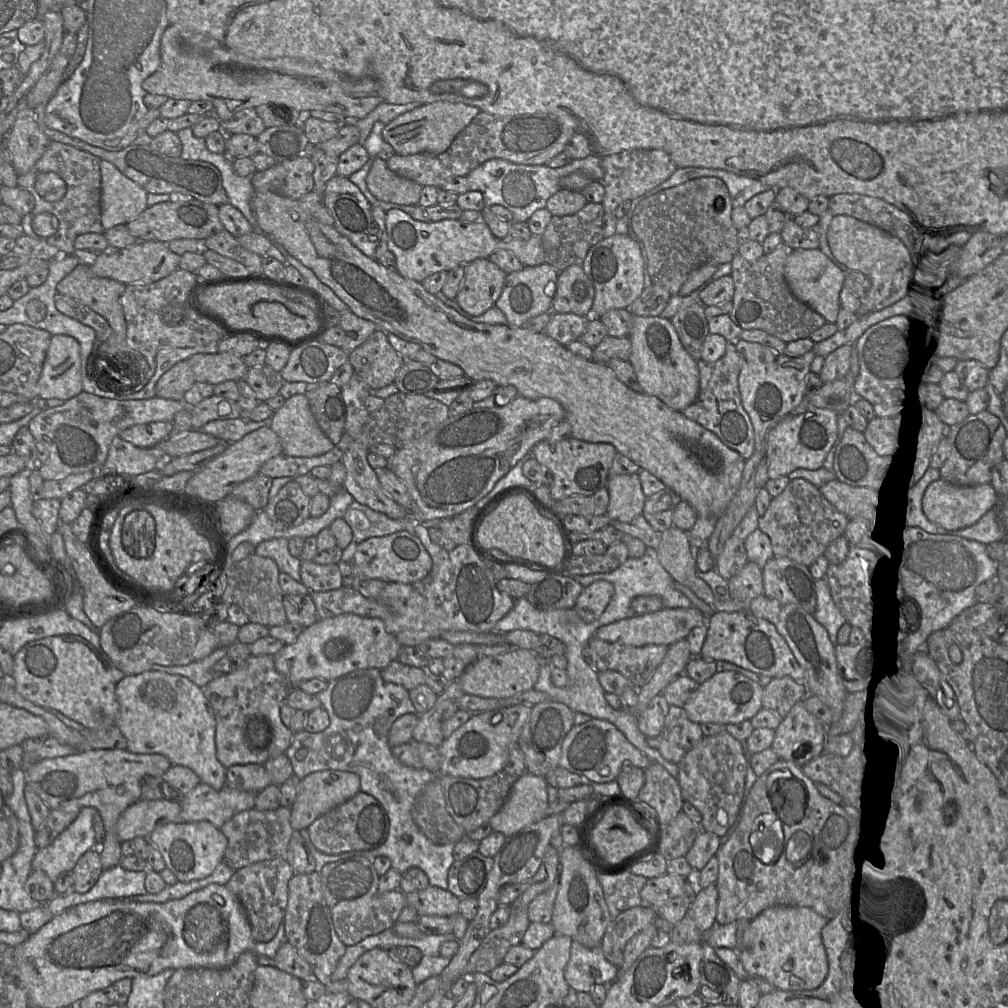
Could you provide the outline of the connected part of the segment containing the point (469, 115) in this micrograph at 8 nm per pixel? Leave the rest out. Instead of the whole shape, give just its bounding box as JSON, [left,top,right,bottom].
[382,101,479,155]

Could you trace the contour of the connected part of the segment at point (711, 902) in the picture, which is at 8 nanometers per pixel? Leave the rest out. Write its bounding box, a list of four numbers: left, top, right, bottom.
[688,883,718,933]

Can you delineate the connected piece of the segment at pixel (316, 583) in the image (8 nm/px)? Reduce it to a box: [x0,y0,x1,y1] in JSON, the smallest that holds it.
[301,561,342,592]

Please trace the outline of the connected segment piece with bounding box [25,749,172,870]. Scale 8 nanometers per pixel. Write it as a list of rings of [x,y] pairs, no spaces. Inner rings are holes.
[[[92,749],[35,762],[25,769],[26,784],[51,809],[67,802],[73,808],[94,807],[105,827],[105,837],[98,853],[103,870],[120,865],[123,855],[116,832],[119,816],[142,795],[141,783],[146,777],[162,776],[170,767],[170,760],[161,754],[136,754],[126,750]]]

